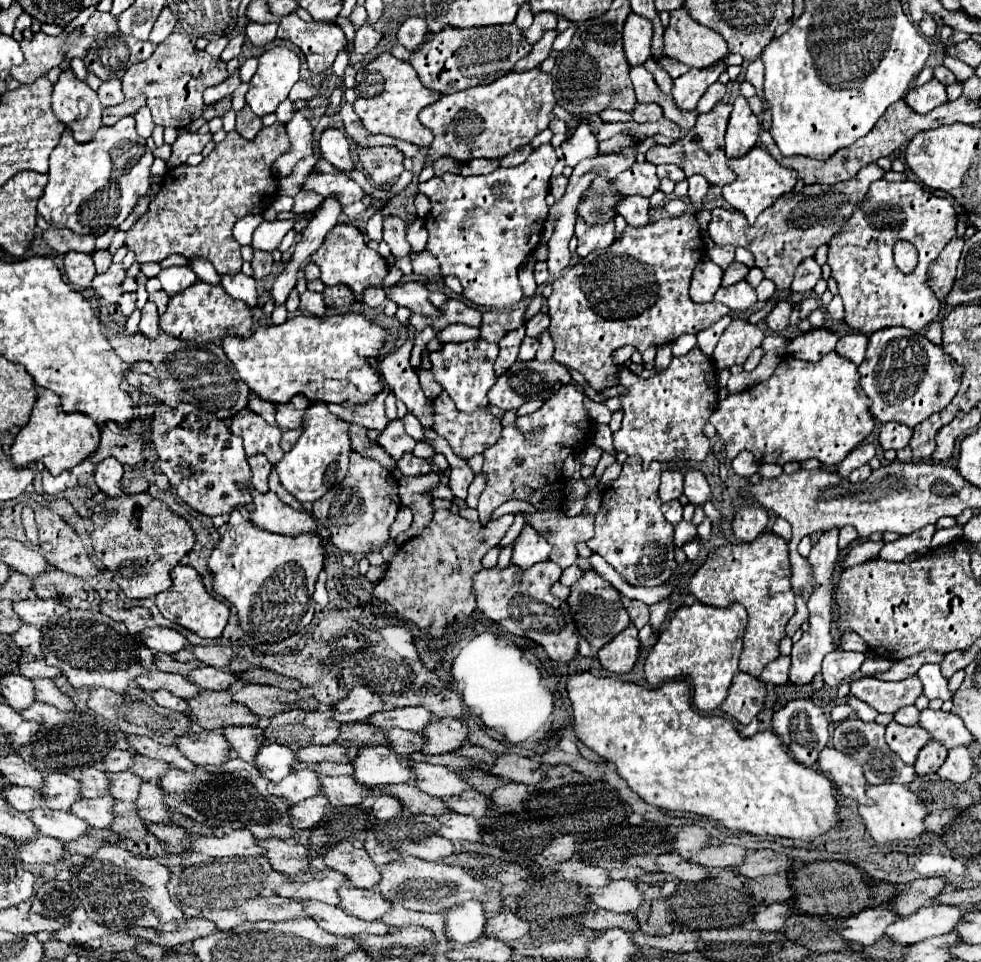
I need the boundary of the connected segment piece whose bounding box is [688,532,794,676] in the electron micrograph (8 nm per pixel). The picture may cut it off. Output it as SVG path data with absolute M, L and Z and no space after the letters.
M762 532L752 542L716 548L692 576L688 588L702 604L726 608L732 602L740 602L748 610L748 628L740 656L742 672L760 676L762 668L780 656L778 642L784 638L786 622L794 614L794 590L790 578L788 542L774 532Z

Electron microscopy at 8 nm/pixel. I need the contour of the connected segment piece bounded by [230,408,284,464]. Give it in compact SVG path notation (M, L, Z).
M250 408L240 410L232 418L230 430L244 440L246 456L254 456L258 452L266 454L272 464L276 464L284 452L280 450L280 428L276 424L268 424L260 414L252 412Z

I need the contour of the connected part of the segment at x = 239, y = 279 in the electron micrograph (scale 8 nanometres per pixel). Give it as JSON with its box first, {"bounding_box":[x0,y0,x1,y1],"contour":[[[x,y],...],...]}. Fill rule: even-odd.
{"bounding_box":[220,272,258,306],"contour":[[[238,272],[236,276],[220,276],[220,284],[232,298],[244,300],[248,306],[256,306],[258,294],[256,294],[256,280],[252,276],[244,276],[242,272]]]}

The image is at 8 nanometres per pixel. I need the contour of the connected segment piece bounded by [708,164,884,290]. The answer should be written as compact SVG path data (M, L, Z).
M868 164L860 168L860 172L848 182L810 184L798 194L784 194L780 200L776 200L774 206L766 208L752 226L748 226L742 212L714 208L712 220L708 224L708 234L716 246L732 244L750 250L756 258L756 266L764 272L764 278L772 280L776 290L788 290L798 264L804 258L814 256L818 246L826 244L840 228L844 228L842 224L848 222L848 216L852 216L852 212L862 204L870 184L880 180L882 174L884 170L880 170L876 164Z

